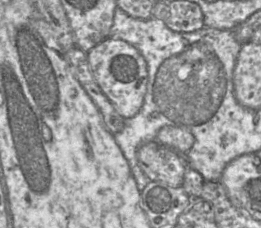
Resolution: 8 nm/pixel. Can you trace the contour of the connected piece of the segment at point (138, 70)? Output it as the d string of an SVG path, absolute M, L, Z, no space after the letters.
M106 38L87 52L93 77L117 113L124 119L140 110L148 84L147 64L140 52L124 40Z

